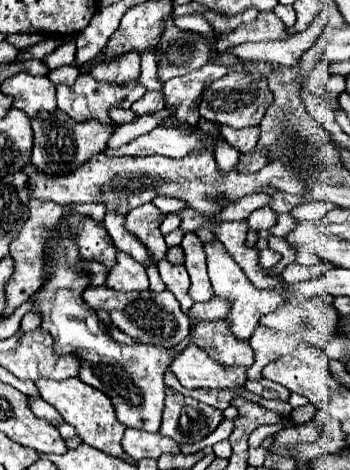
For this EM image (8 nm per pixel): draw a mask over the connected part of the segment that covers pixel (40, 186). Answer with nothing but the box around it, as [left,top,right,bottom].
[25,152,303,216]

